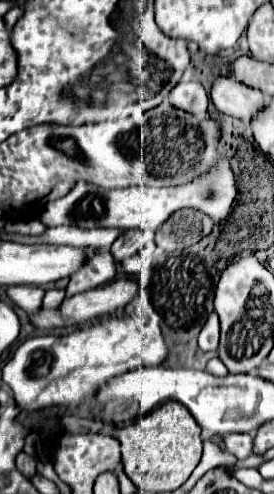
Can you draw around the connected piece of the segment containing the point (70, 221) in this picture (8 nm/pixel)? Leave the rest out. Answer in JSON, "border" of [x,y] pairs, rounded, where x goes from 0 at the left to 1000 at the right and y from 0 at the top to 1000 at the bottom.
{"border":[[[821,320],[799,324],[799,332],[734,364],[712,364],[704,372],[675,377],[617,377],[617,381],[369,381],[339,368],[281,364],[252,393],[201,405],[193,413],[172,413],[150,449],[172,462],[201,457],[281,457],[303,466],[339,462],[536,462],[573,466],[639,425],[661,421],[719,421],[770,437],[785,449],[828,441],[843,429],[843,413],[865,397],[865,377],[850,348],[836,340],[836,328]]]}

